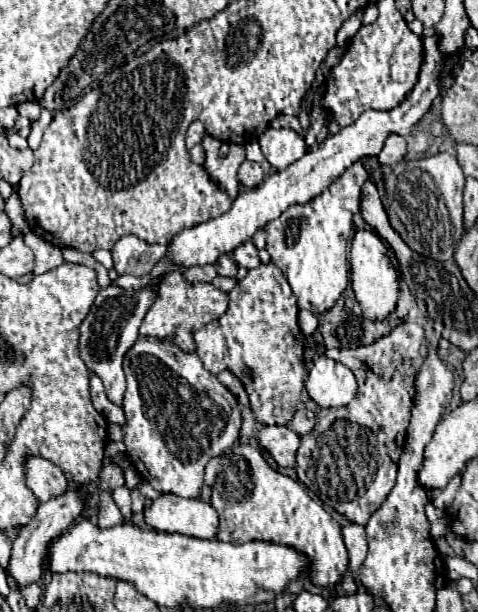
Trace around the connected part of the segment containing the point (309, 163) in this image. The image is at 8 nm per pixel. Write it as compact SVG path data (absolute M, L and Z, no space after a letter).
M422 36L422 42L424 42L424 64L422 64L420 78L418 78L420 82L416 84L412 94L398 108L388 110L388 112L366 110L354 124L340 128L338 134L328 136L324 142L320 142L316 146L316 150L306 152L300 160L290 164L290 168L284 168L282 172L274 172L268 180L258 184L258 188L240 192L238 198L234 200L232 208L226 214L178 232L178 236L174 236L172 242L168 244L166 258L172 264L184 266L184 268L214 264L220 254L230 254L234 248L238 248L248 238L252 238L260 226L266 226L270 220L278 218L288 206L306 204L314 196L320 196L356 160L360 160L364 156L378 156L388 134L408 136L412 132L414 124L420 120L420 114L424 114L430 108L432 100L440 94L440 82L436 82L436 80L440 78L442 72L448 72L450 64L456 64L456 58L450 58L450 60L444 60L444 66L440 66L442 58L438 54L438 38L436 36Z

